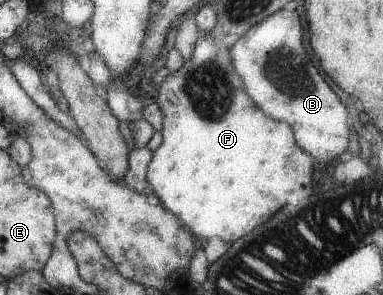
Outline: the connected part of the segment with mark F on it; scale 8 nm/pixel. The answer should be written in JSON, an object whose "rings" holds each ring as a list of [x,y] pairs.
{"rings":[[[198,32],[191,57],[183,60],[183,64],[179,69],[171,71],[163,78],[159,84],[159,88],[157,88],[157,98],[155,100],[161,111],[162,125],[160,126],[160,133],[162,134],[162,141],[155,148],[155,152],[152,152],[151,160],[147,164],[146,181],[151,186],[151,190],[153,190],[155,201],[161,204],[162,208],[167,210],[169,214],[173,214],[177,218],[177,222],[181,222],[181,226],[185,226],[193,238],[200,240],[202,238],[209,239],[217,236],[223,242],[235,242],[237,238],[245,236],[255,226],[259,226],[265,220],[269,220],[283,204],[287,204],[291,200],[297,202],[297,200],[303,200],[303,198],[309,196],[309,192],[311,192],[311,180],[309,180],[309,176],[311,176],[311,164],[313,164],[311,156],[305,156],[301,152],[301,148],[295,142],[291,126],[288,126],[284,122],[268,118],[267,115],[263,114],[251,102],[251,99],[248,98],[245,90],[243,90],[241,78],[235,74],[235,70],[231,66],[229,48],[217,48],[212,32]]]}

